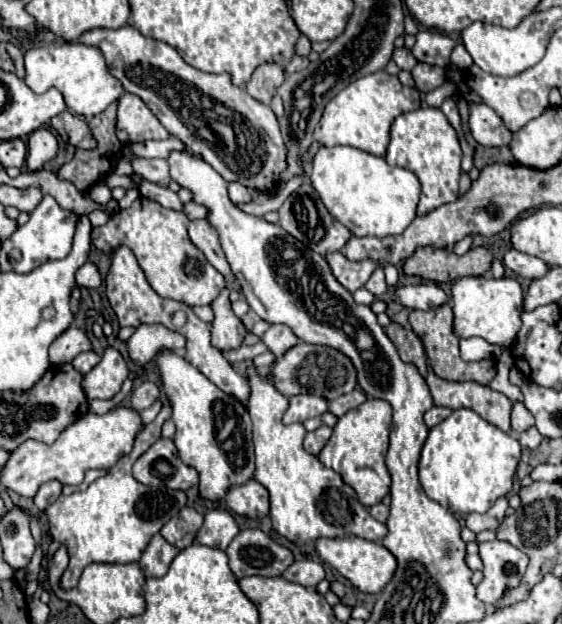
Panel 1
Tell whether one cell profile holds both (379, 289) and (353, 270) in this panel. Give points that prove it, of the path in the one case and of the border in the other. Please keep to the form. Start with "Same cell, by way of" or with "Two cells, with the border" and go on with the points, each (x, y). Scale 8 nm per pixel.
Two cells, with the border (365, 286), (367, 284), (367, 281), (369, 281), (369, 279), (371, 278), (373, 271), (375, 271), (375, 269), (378, 269), (380, 266)

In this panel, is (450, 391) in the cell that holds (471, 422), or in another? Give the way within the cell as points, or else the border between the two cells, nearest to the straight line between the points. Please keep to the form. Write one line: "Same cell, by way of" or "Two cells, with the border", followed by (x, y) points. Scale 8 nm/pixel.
Two cells, with the border (452, 410), (472, 409), (477, 415), (486, 419), (495, 427), (501, 429), (501, 431), (513, 434)

